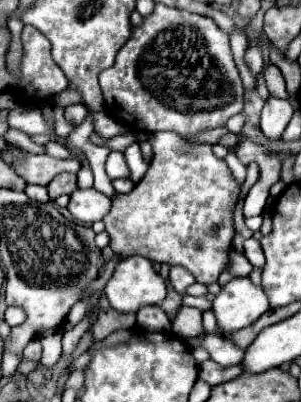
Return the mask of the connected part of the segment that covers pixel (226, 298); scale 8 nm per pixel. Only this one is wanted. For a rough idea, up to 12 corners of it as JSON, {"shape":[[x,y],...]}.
{"shape":[[243,276],[221,288],[211,310],[231,336],[269,310]]}

